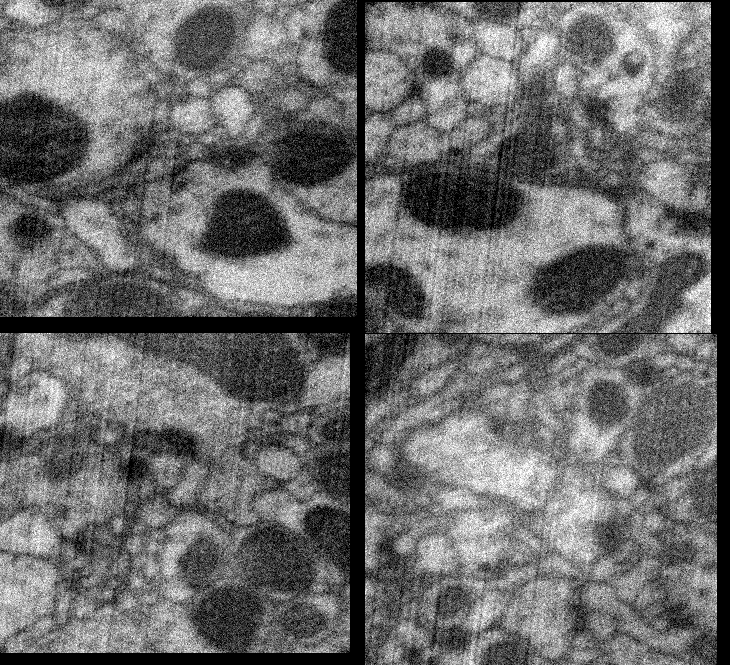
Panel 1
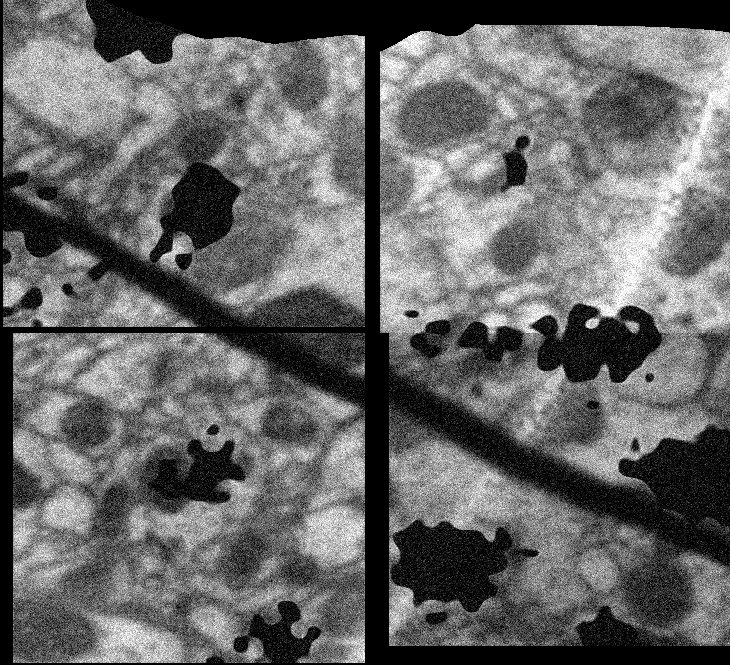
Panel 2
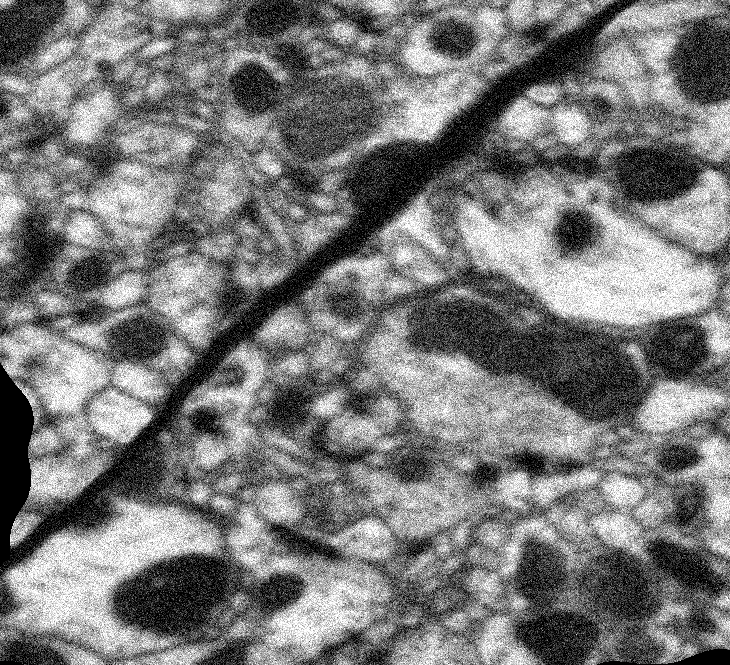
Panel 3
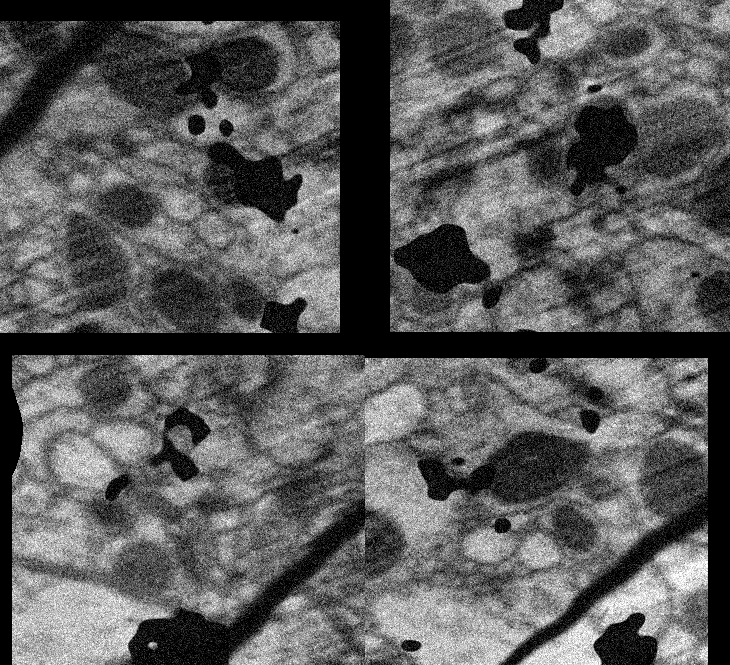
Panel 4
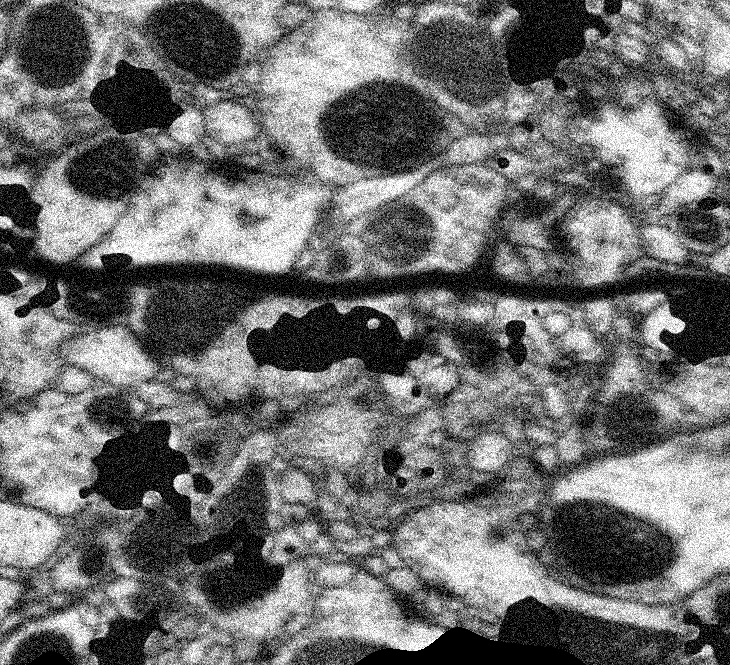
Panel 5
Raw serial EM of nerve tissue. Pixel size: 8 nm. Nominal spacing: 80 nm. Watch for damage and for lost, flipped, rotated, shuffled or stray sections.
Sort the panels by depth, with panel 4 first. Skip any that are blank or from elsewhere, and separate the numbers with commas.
4, 5, 3, 1, 2

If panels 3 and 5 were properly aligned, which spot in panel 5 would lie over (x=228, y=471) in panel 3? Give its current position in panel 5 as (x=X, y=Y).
(x=541, y=418)

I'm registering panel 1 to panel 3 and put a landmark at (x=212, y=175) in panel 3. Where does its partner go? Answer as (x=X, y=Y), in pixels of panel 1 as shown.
(x=568, y=494)

